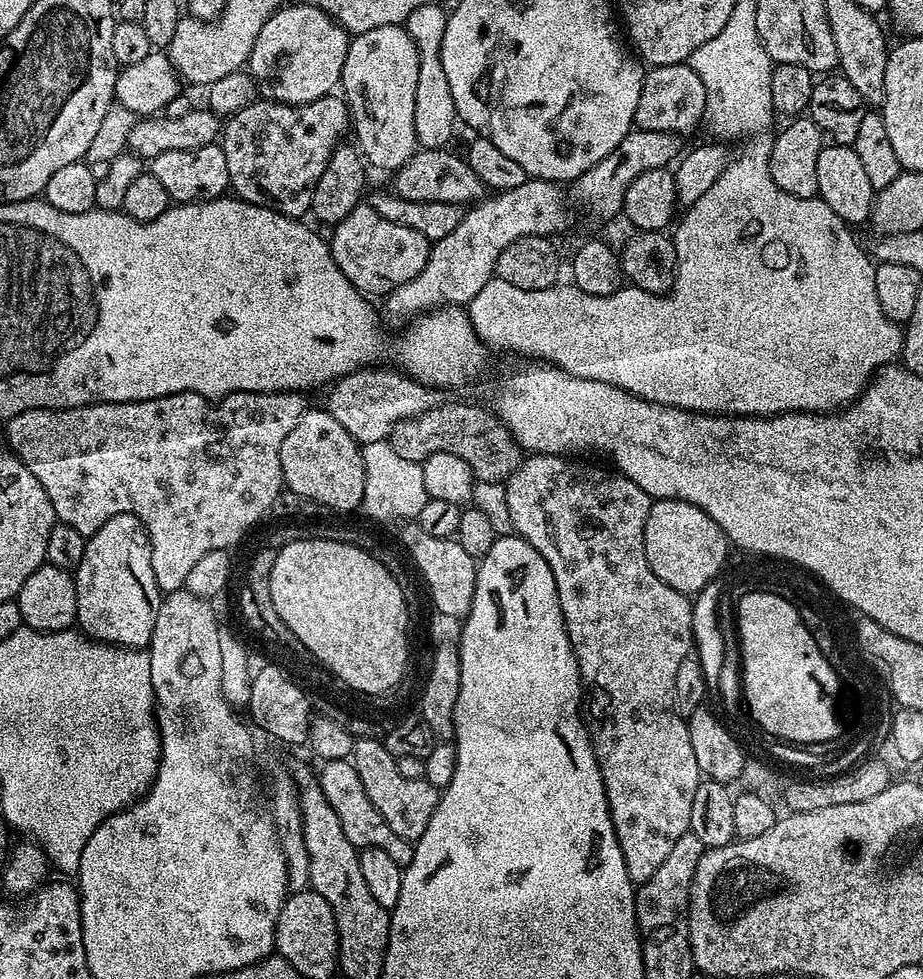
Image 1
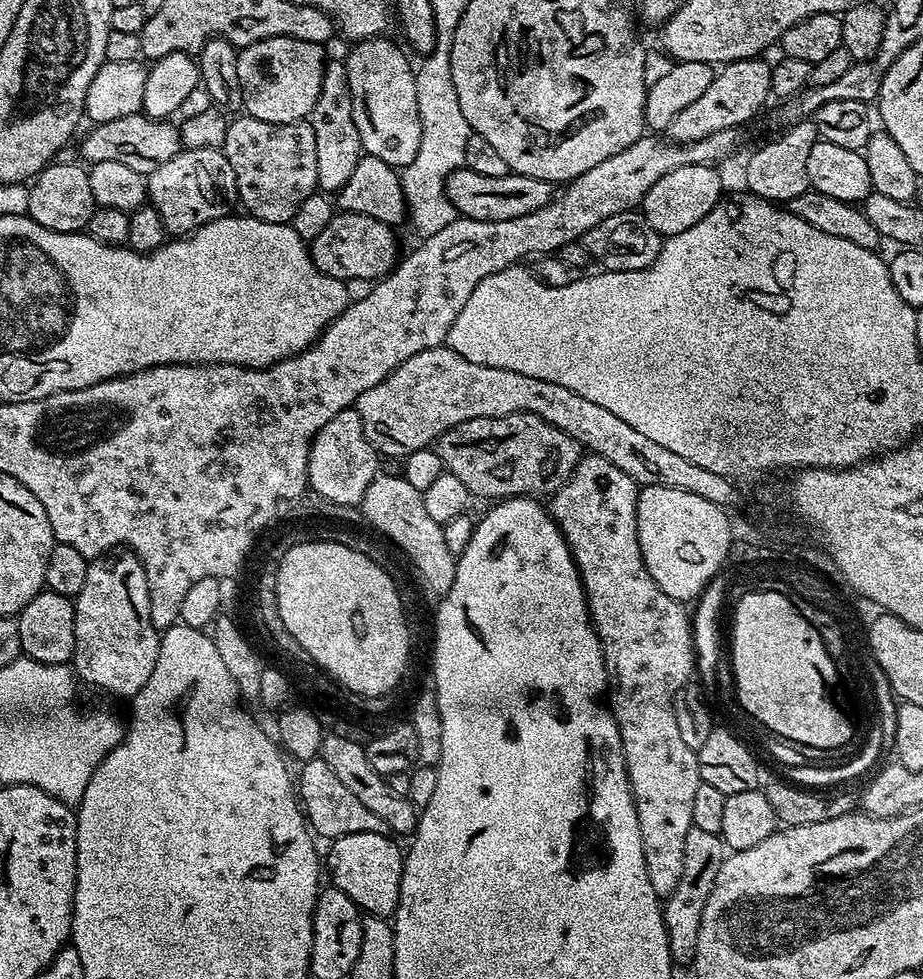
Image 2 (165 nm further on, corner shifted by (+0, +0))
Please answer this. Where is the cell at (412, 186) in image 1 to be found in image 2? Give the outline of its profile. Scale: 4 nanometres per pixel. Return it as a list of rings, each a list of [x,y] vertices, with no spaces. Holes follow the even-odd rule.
[[[463,167],[450,174],[446,194],[450,202],[454,202],[457,213],[463,219],[502,222],[506,218],[518,218],[522,214],[530,214],[533,210],[542,210],[542,206],[546,206],[553,198],[554,184],[551,180],[515,174],[502,178],[486,178],[486,174],[478,174]]]

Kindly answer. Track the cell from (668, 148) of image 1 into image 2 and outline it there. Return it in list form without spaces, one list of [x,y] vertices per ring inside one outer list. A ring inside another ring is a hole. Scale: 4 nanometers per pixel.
[[[753,58],[751,60],[735,60],[732,64],[725,64],[713,75],[710,86],[702,98],[698,98],[686,110],[678,113],[678,118],[670,122],[666,130],[666,136],[671,143],[689,144],[698,142],[698,138],[710,138],[710,134],[718,134],[718,130],[737,130],[743,129],[743,124],[748,124],[764,108],[764,103],[770,100],[772,96],[772,87],[770,86],[770,74],[772,73],[772,64],[764,61],[764,58]]]

